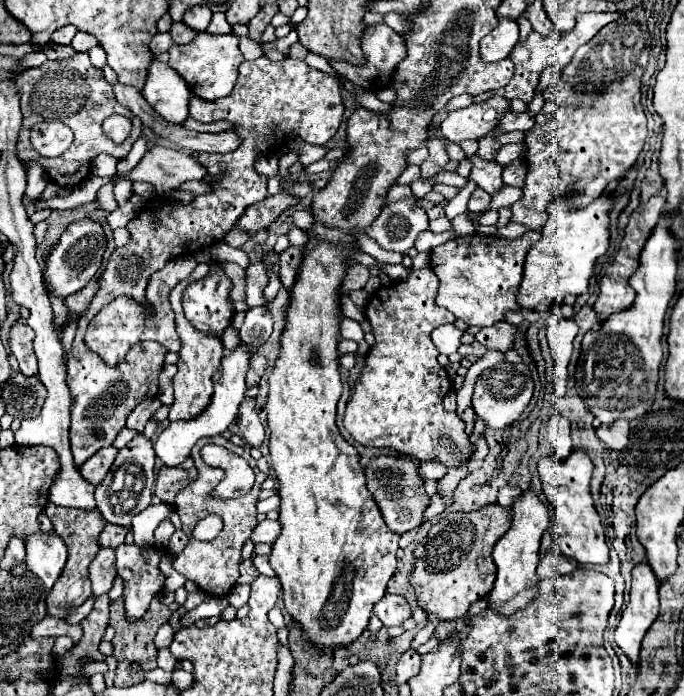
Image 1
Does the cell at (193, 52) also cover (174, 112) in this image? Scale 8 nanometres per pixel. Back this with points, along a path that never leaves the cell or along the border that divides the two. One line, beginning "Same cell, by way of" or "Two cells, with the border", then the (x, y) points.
Two cells, with the border (168, 64), (174, 71), (178, 72), (178, 75), (182, 76), (182, 79), (189, 85), (192, 93)

